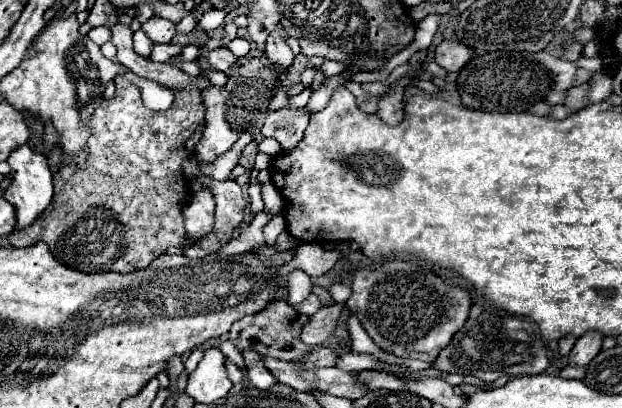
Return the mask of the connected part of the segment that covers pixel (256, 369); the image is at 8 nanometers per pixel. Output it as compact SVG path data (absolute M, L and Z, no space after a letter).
M242 351L242 355L244 355L244 361L246 361L246 373L248 373L250 385L264 389L264 391L270 389L276 383L276 379L262 365L262 355L258 355L256 351Z

